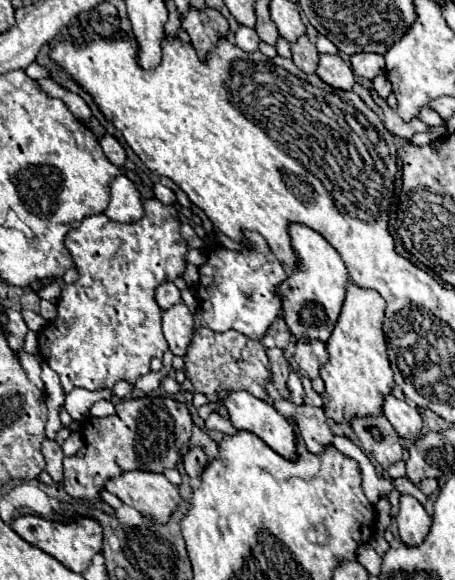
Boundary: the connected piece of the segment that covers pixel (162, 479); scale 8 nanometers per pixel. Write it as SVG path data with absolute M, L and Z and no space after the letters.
M130 470L106 480L106 490L158 524L166 524L180 502L178 488L164 474L144 470Z

